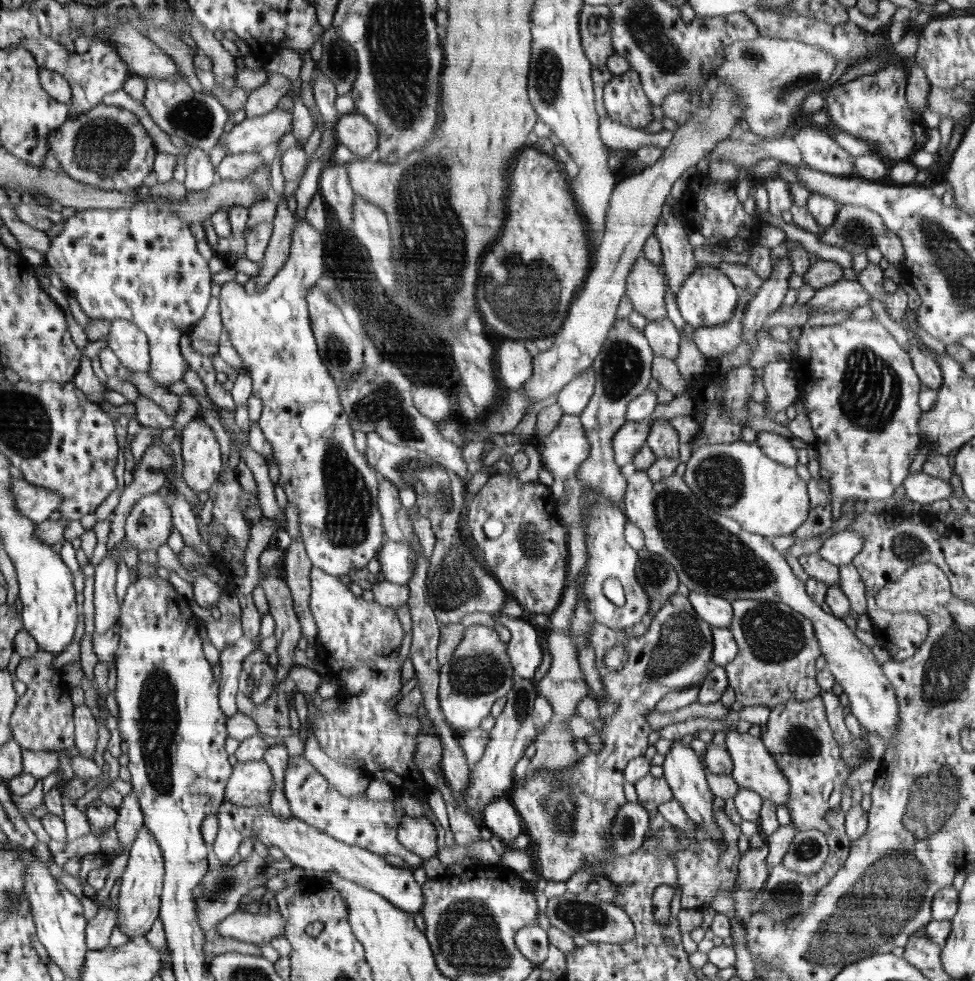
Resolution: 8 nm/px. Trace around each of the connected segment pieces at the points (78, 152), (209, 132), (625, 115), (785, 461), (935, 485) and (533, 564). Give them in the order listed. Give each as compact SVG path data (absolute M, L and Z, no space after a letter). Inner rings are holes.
M100 103L84 116L67 120L51 132L51 147L63 171L74 180L102 190L138 189L153 169L157 149L134 112Z
M145 77L146 91L144 107L162 132L169 136L180 136L190 147L210 152L217 145L228 120L226 110L212 95L195 92L188 83L178 78Z
M630 68L625 73L613 75L612 80L609 80L603 88L604 108L608 113L608 117L615 122L635 129L642 129L654 121L651 112L652 102L643 91L639 74L634 69Z
M762 431L755 441L768 459L786 467L798 466L797 449L794 449L791 439L783 437L774 431Z
M923 471L909 474L903 481L906 496L914 503L931 504L946 503L949 497L954 497L954 491L948 482L940 478L932 478Z
M493 472L480 491L468 500L468 508L464 516L465 530L472 540L471 543L477 546L485 567L511 598L536 615L549 616L560 605L562 595L568 585L566 577L569 566L568 538L565 526L560 525L555 514L555 502L556 499L552 493L545 487L539 486L537 482L522 484L516 476ZM488 519L498 519L504 524L504 532L500 536L496 538L486 536L483 528Z

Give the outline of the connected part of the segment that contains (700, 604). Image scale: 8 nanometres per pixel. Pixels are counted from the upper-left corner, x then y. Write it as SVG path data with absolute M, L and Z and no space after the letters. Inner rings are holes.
M690 592L690 605L696 614L702 617L710 627L728 627L733 617L733 607L730 601L705 593Z

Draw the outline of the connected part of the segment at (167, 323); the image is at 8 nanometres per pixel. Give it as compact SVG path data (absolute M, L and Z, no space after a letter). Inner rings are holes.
M143 203L130 208L130 210L112 210L112 209L88 209L85 211L77 211L74 215L65 220L62 231L54 236L50 241L50 250L46 255L46 262L54 270L57 275L63 280L64 284L73 290L73 295L76 297L80 308L91 318L98 320L116 320L124 319L132 321L139 325L145 333L147 333L148 340L151 341L151 370L149 377L160 387L169 388L174 382L180 382L184 372L189 369L189 364L183 357L180 348L180 338L186 330L186 326L196 324L202 316L204 310L210 302L210 270L208 270L208 261L198 253L196 248L196 240L188 228L188 224L184 219L176 218L176 216L168 216L164 212L142 212L138 207L143 207Z

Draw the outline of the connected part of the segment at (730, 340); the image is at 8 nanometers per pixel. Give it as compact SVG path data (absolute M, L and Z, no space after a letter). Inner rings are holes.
M739 300L735 306L733 317L727 322L715 327L700 327L695 329L694 344L708 359L718 359L731 353L743 340L742 319L747 301Z

